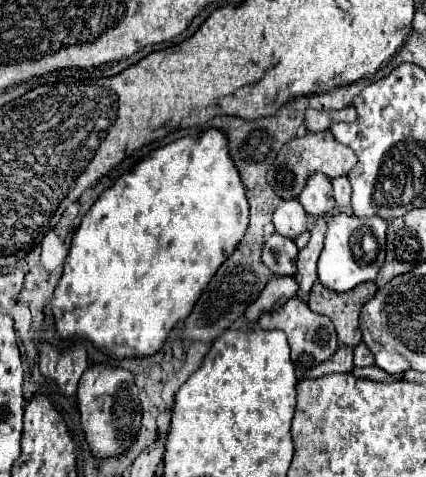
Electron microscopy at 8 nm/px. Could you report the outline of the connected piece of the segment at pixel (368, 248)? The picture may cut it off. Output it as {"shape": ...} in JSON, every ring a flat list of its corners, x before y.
{"shape":[[334,213,328,219,324,249,318,259,318,281,332,291,350,291,360,283,374,281,386,255,388,221,380,217,360,219,356,215]]}

